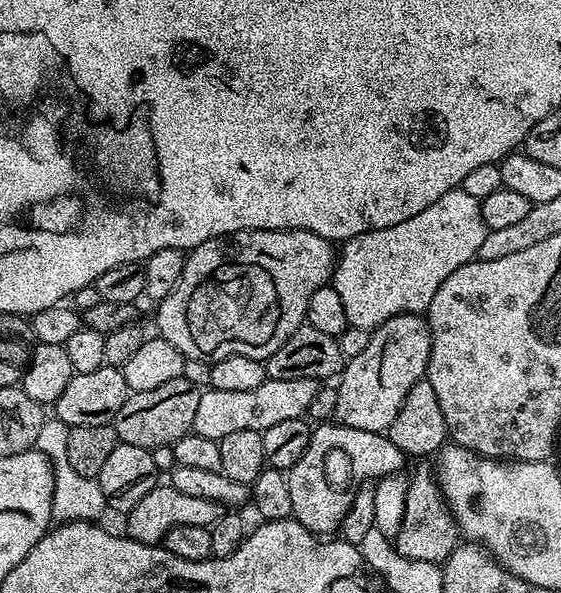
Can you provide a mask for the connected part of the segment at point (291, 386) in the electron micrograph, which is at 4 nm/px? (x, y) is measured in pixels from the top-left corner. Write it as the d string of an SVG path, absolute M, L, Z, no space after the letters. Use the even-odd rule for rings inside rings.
M269 378L257 386L257 390L217 390L208 387L199 393L197 416L193 418L194 435L219 441L225 438L225 434L233 434L237 430L257 430L262 433L276 422L306 417L309 402L317 398L320 387L320 381L313 378Z

